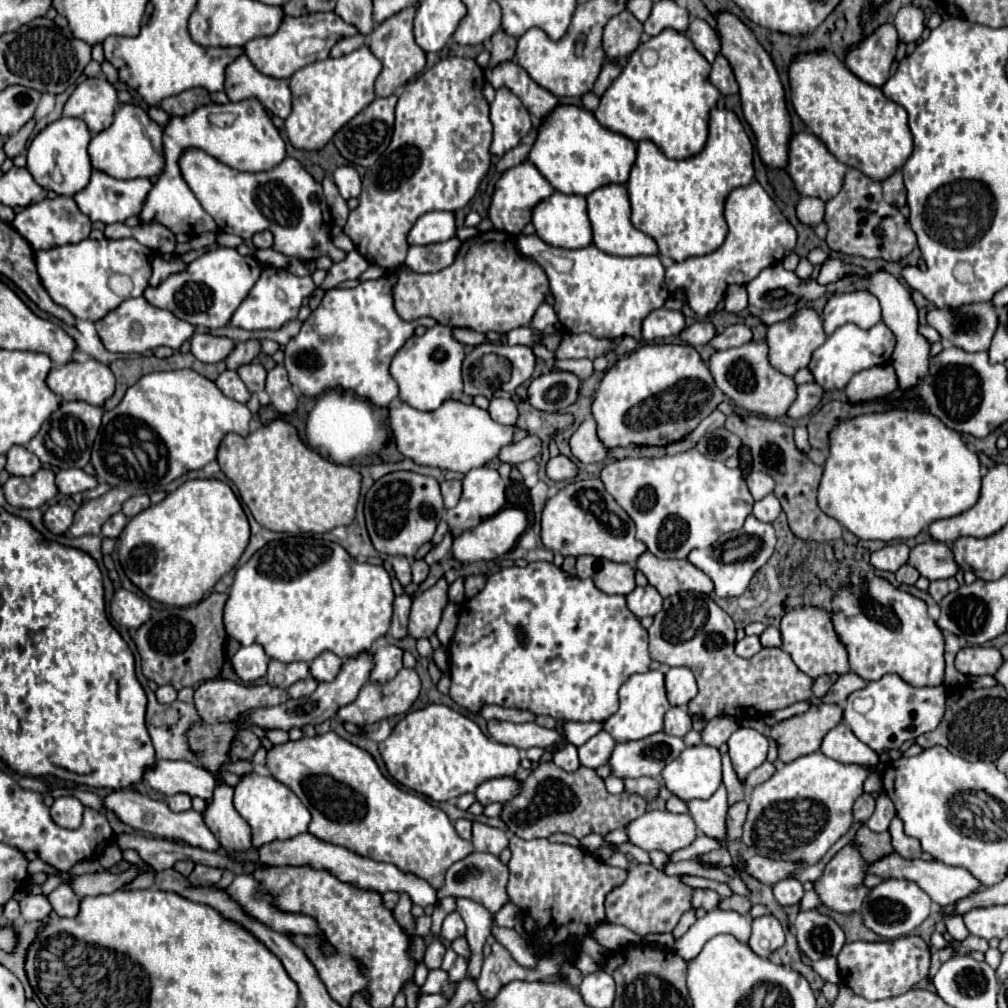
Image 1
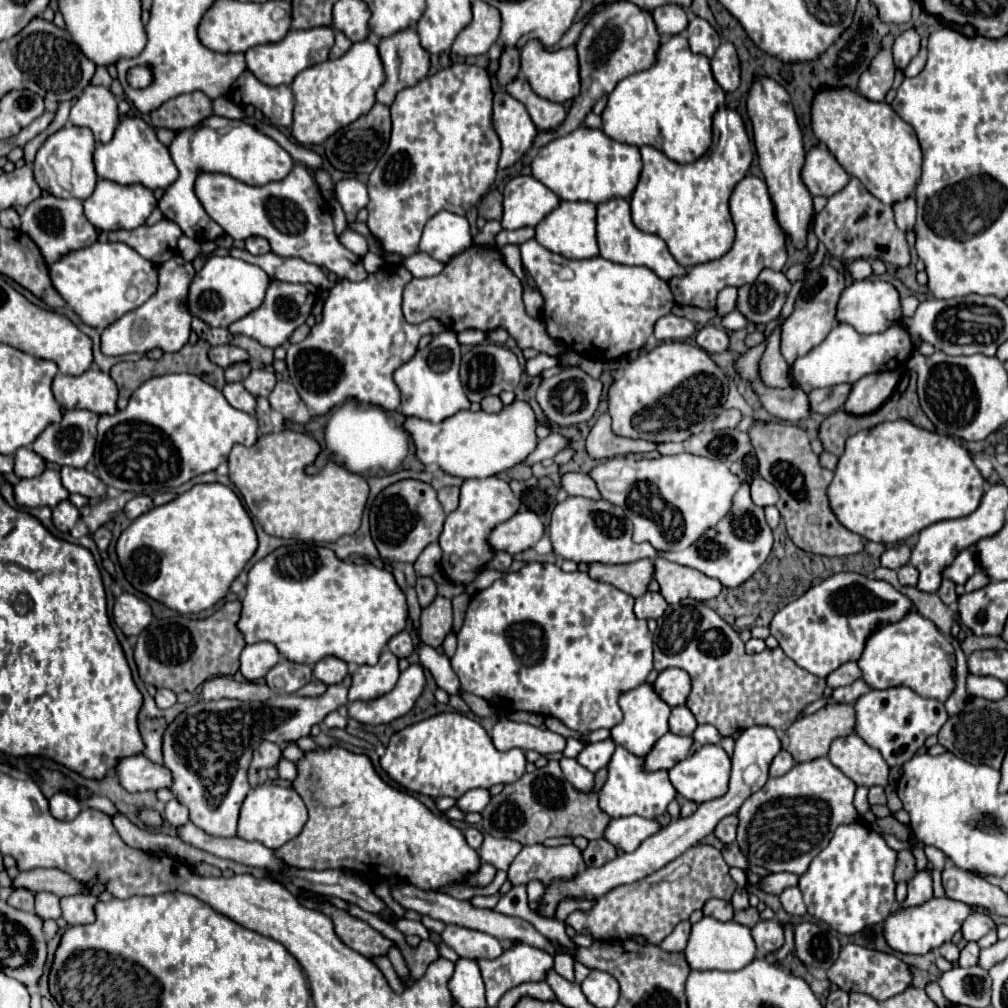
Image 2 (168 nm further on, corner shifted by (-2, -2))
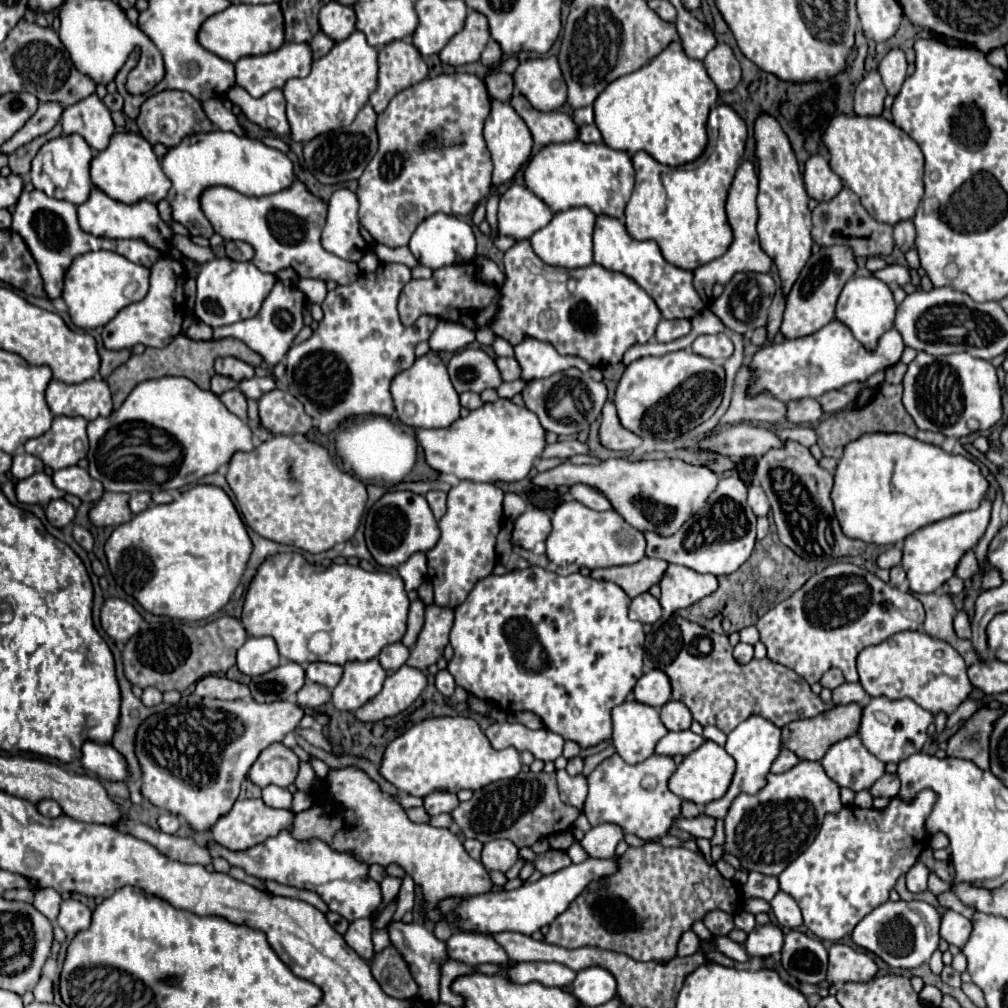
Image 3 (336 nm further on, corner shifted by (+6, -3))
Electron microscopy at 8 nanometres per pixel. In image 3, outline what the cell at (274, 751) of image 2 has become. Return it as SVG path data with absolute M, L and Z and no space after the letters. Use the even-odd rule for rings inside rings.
M276 742L260 752L258 760L252 764L248 772L248 778L260 788L268 784L286 788L294 782L298 774L298 762L300 762L298 756L290 748Z

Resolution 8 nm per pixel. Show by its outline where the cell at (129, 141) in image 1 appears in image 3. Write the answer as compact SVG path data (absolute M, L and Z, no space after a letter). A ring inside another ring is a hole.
M116 132L112 136L108 148L94 156L92 166L90 166L90 176L96 188L106 192L110 198L126 202L126 204L134 204L138 200L148 200L156 204L162 198L166 198L172 186L168 176L164 176L164 170L152 146L148 144L148 140L132 132Z

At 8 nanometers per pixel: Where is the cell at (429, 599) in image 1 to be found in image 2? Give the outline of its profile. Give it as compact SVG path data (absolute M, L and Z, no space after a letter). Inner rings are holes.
M436 597L420 617L420 637L426 645L438 649L444 637L452 631L452 603L446 597Z

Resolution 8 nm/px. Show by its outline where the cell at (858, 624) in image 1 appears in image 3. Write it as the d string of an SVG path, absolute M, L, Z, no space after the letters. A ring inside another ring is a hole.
M918 630L898 632L876 646L864 648L858 656L858 676L870 696L886 696L890 700L912 698L932 714L940 710L952 714L972 690L962 656L950 644Z

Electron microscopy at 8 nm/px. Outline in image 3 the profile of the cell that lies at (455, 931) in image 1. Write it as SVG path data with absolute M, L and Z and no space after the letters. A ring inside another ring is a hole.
M454 932L446 942L448 956L454 960L462 960L466 964L506 964L508 954L500 944L494 942L492 936L472 934L472 932Z

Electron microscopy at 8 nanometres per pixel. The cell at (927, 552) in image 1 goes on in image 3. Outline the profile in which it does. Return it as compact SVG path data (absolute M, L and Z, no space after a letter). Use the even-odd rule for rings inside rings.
M968 550L968 552L962 556L962 560L958 562L954 574L956 574L960 580L970 580L976 572L978 572L978 560L976 560L974 552Z

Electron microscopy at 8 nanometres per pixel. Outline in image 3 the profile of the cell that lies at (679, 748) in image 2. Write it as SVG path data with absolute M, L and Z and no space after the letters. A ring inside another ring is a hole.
M680 730L680 732L668 732L658 744L656 744L656 754L660 756L688 756L690 752L694 752L700 744L704 742L702 736L694 734L692 730Z

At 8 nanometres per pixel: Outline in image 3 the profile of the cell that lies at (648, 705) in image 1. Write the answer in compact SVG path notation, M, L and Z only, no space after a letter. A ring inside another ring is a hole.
M636 700L618 704L612 710L612 722L612 744L628 764L650 758L656 742L668 732L660 720L660 710Z

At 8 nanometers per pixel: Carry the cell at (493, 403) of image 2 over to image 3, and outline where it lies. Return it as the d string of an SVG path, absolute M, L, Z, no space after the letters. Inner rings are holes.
M464 392L464 394L460 396L460 404L462 404L464 408L468 408L468 410L476 410L476 408L480 408L484 402L482 402L480 394L476 394L476 392Z

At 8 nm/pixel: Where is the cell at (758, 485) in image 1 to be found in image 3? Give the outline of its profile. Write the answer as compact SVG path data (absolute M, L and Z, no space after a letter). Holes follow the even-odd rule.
M752 484L748 488L748 506L754 510L756 516L766 516L770 512L770 504L768 504L768 498L764 494L764 490L756 484Z

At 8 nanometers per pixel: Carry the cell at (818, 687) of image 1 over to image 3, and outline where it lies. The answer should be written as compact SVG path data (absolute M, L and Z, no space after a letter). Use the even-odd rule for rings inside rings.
M830 668L824 676L822 676L822 680L820 680L820 684L824 686L824 688L830 688L830 690L834 690L836 686L840 686L840 684L844 684L846 680L844 680L844 674L840 672L840 668Z

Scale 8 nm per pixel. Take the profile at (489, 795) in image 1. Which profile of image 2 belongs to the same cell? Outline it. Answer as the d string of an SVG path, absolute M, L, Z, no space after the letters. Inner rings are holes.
M472 789L456 799L456 807L462 809L464 813L482 811L488 805L488 799L490 799L490 793L486 789Z

